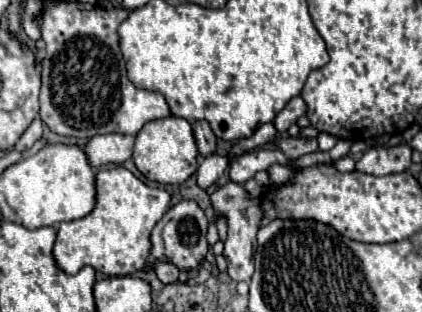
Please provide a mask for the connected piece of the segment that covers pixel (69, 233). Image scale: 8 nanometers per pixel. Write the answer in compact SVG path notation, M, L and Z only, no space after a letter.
M127 168L99 170L95 174L95 208L73 222L57 226L53 258L65 274L77 274L83 266L93 266L105 276L129 276L145 266L151 250L151 230L169 208L169 194L151 188L135 178Z

